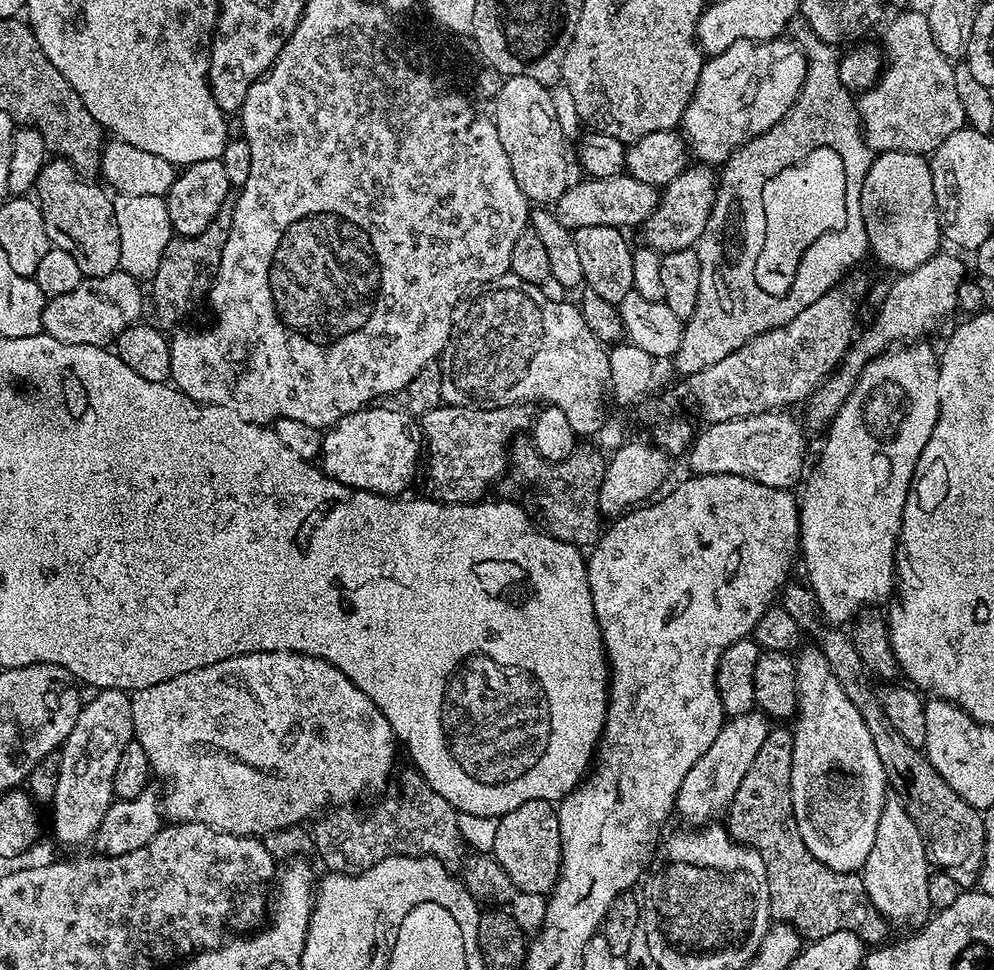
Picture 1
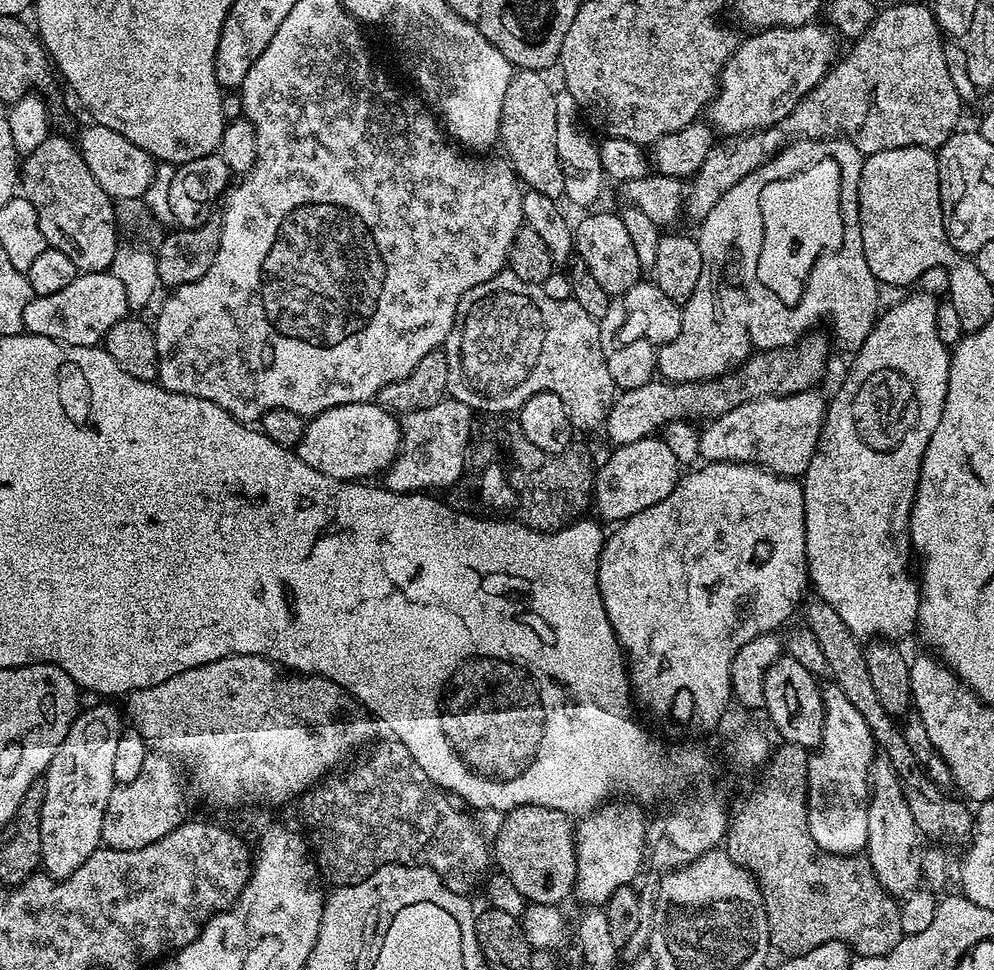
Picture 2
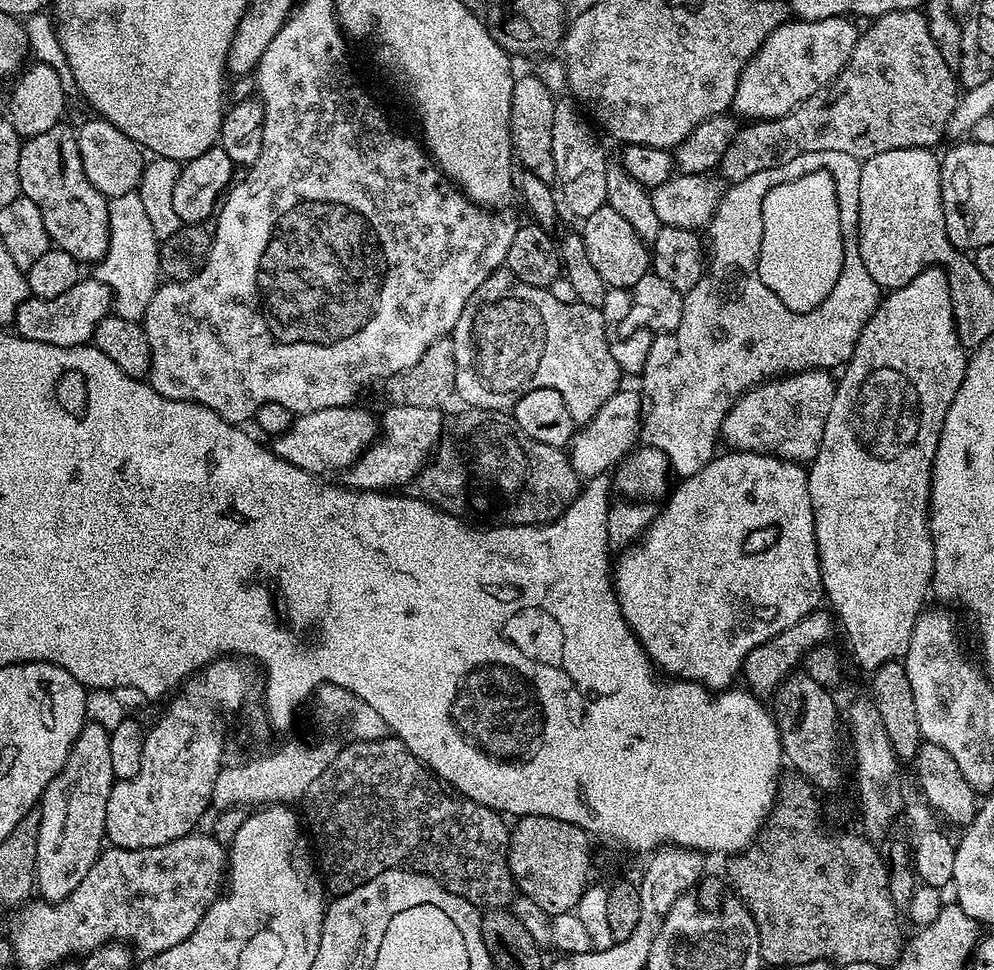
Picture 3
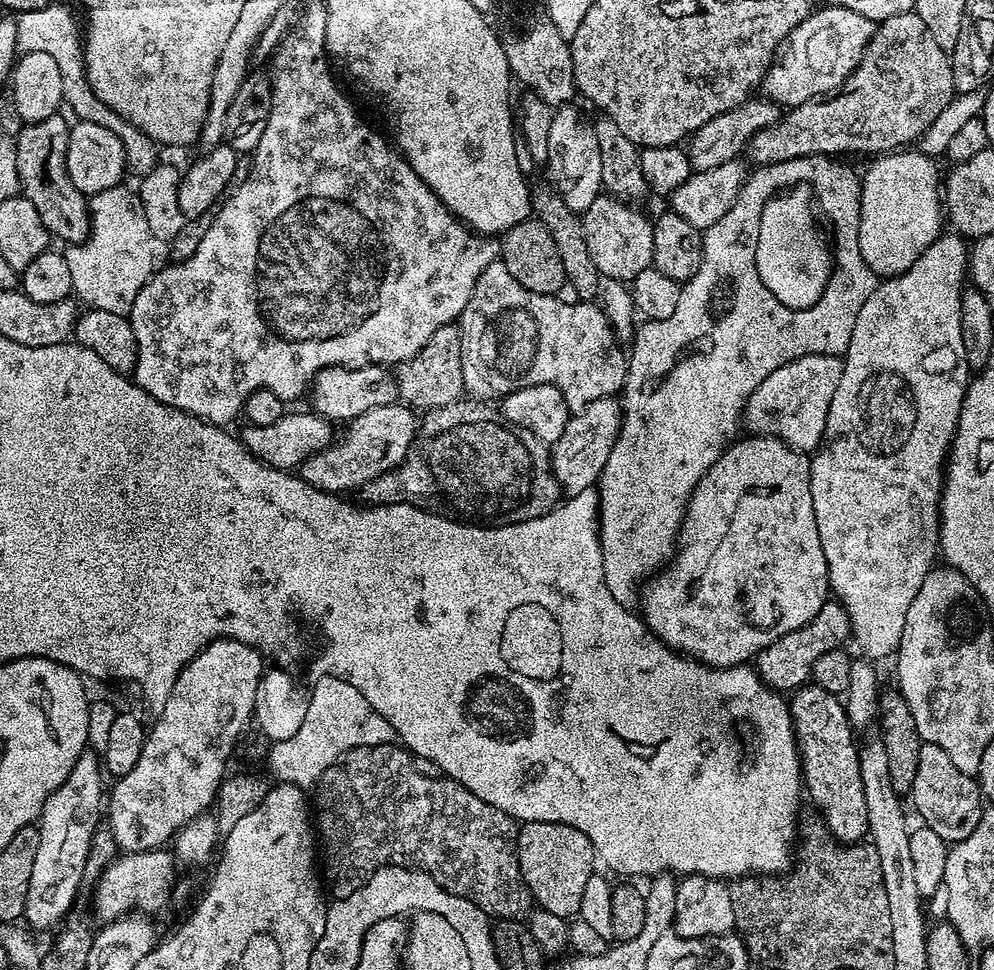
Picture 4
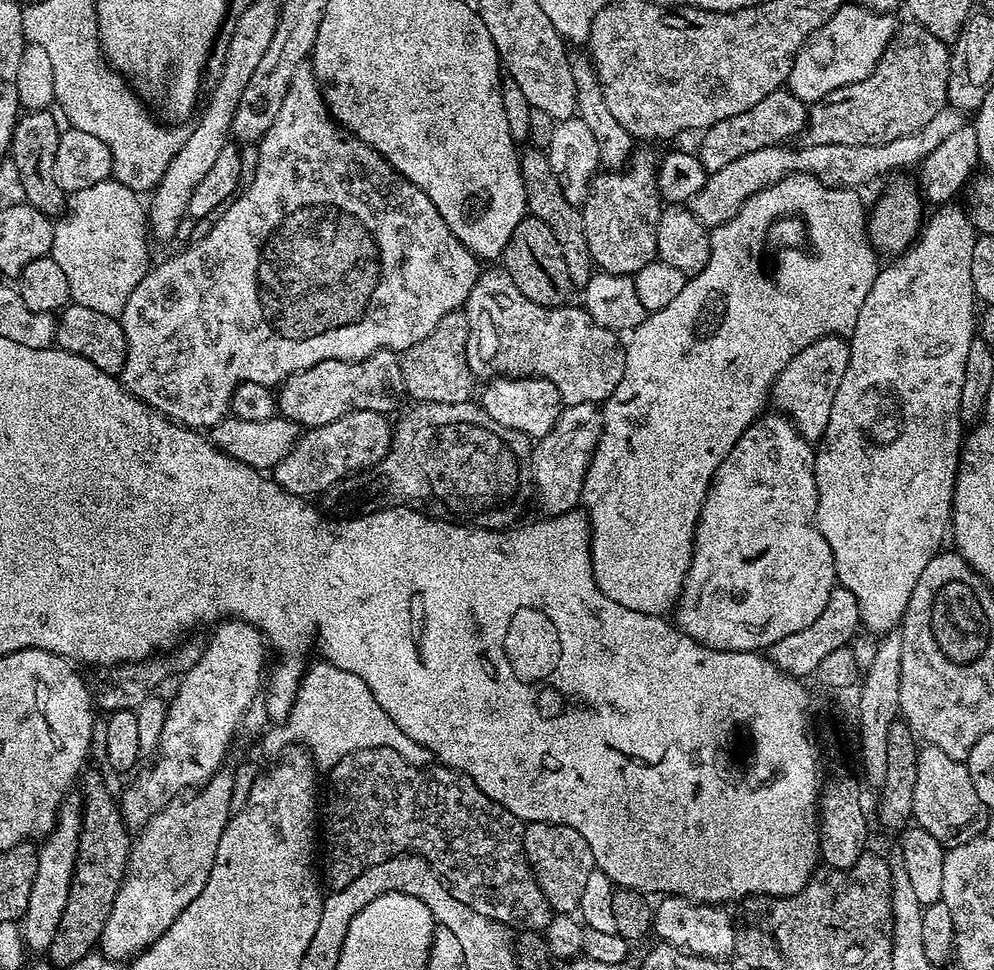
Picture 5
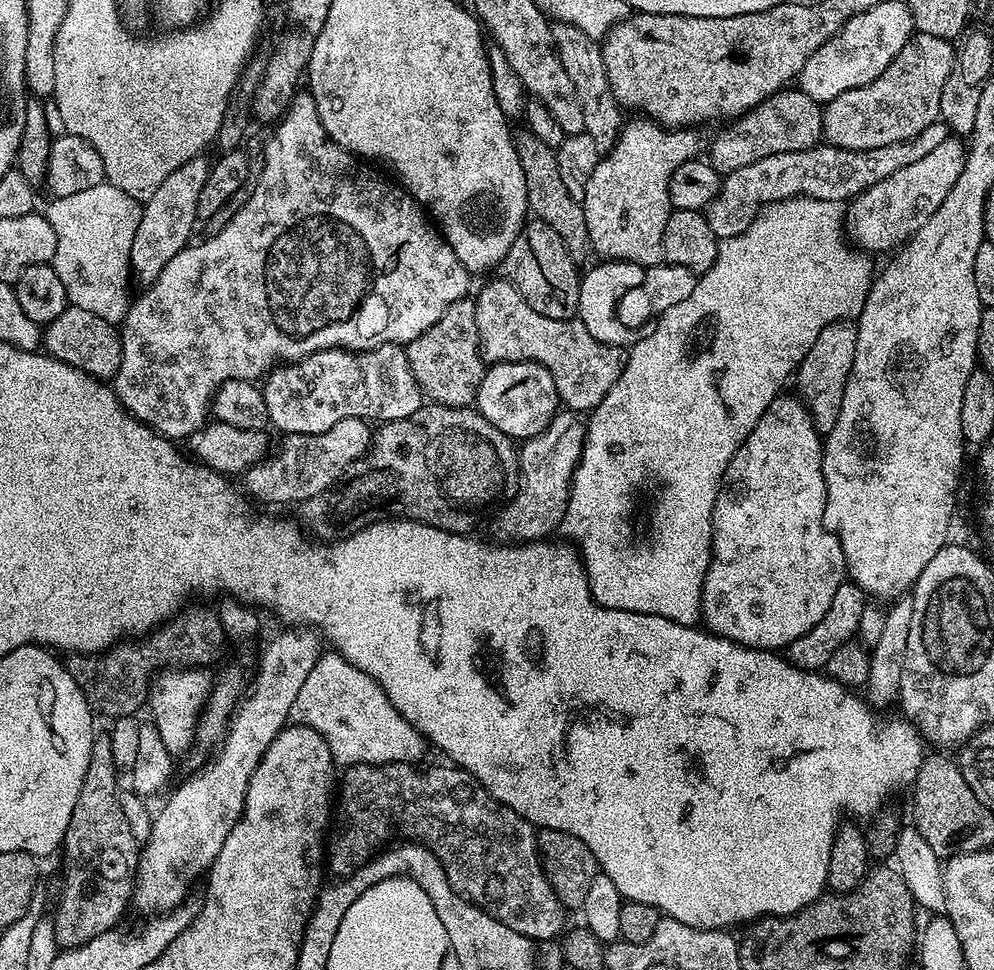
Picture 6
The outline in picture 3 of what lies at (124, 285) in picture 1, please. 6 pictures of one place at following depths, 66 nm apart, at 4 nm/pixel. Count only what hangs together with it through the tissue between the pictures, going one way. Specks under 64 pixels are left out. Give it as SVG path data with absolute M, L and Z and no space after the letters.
M82 278L66 294L58 298L38 298L32 296L18 306L14 321L15 335L30 342L46 342L50 346L75 348L89 343L96 335L98 322L113 311L112 292L102 282L93 278Z

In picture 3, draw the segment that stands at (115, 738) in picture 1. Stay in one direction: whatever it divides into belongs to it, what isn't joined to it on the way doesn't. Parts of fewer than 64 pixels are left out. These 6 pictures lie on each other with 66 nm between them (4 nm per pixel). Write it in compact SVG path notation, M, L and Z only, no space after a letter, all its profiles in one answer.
M85 723L66 765L47 784L41 796L35 889L43 900L56 903L68 897L81 884L103 849L106 802L116 781L108 733L103 723Z

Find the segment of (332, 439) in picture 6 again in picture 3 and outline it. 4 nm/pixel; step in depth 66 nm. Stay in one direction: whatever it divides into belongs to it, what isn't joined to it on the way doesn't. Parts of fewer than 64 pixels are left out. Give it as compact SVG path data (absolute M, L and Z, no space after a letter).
M392 404L381 415L378 420L378 439L363 456L359 456L350 467L343 469L343 483L347 487L355 488L361 492L379 492L381 490L400 490L403 484L411 485L420 471L433 459L432 451L440 440L440 435L445 435L446 420L445 413L438 408L427 408L426 406L398 406Z

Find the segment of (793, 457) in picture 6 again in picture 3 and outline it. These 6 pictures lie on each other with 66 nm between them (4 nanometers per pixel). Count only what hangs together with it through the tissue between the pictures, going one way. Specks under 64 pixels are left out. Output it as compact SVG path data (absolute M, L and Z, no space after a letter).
M725 451L713 456L712 460L698 470L698 474L685 476L680 485L671 489L670 495L663 501L664 510L657 511L652 518L652 525L644 531L643 536L634 544L619 553L620 561L614 564L614 587L620 613L632 627L632 632L640 639L640 645L652 659L661 673L677 681L692 680L705 688L723 690L733 687L732 680L741 673L744 660L762 642L782 634L798 621L805 620L811 612L817 611L825 599L820 555L814 534L814 510L810 506L810 486L808 485L808 468L794 460L783 460L780 456L770 456L766 452Z

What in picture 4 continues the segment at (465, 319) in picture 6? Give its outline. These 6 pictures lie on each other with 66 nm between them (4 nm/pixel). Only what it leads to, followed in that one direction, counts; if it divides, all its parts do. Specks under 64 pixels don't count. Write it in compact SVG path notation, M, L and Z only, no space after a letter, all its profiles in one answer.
M453 322L434 330L430 342L414 358L395 365L396 395L413 410L431 410L450 406L465 395L462 378L462 338L459 323Z

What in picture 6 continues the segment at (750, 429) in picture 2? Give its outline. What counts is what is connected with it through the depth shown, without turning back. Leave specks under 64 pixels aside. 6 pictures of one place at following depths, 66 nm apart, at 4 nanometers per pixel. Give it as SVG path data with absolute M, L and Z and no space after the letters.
M841 322L826 326L826 330L822 330L822 334L818 334L818 338L814 338L814 346L810 346L810 350L804 355L804 360L800 363L800 367L794 373L794 384L798 389L799 395L803 397L808 406L808 411L812 414L812 421L816 423L821 433L827 434L834 426L834 422L838 422L838 410L842 410L842 394L846 390L846 382L850 378L850 370L854 366L854 350L856 349L856 324L852 322Z

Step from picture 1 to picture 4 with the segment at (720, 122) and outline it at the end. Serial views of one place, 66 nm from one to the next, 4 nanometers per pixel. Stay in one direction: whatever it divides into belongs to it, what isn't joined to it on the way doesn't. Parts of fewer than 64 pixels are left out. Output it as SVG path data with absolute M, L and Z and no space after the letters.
M817 7L811 16L788 35L764 76L762 92L772 103L791 110L816 96L827 97L841 88L848 75L862 62L866 46L876 33L877 21L862 18L854 10Z

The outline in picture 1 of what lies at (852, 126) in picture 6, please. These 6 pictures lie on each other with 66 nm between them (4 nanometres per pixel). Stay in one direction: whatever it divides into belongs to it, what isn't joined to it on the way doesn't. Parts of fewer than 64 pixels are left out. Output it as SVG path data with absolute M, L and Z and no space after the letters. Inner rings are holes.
M923 11L894 17L884 32L882 48L886 53L886 67L875 87L865 91L858 100L864 139L876 154L890 151L931 154L966 124L962 101L954 86L953 61L938 50ZM696 162L685 168L678 178L674 178L674 182L667 184L660 192L654 214L650 214L642 225L643 243L661 254L695 246L706 230L710 210L716 201L717 187L717 173L709 165Z

